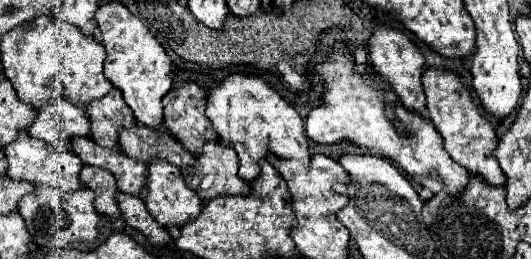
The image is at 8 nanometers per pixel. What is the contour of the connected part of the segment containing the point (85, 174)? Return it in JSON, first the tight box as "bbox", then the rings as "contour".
{"bbox":[79,166,119,218],"contour":[[[85,166],[79,174],[79,180],[85,188],[95,192],[95,210],[107,218],[119,218],[119,208],[117,208],[117,184],[111,172],[103,172],[103,168],[91,168]]]}

